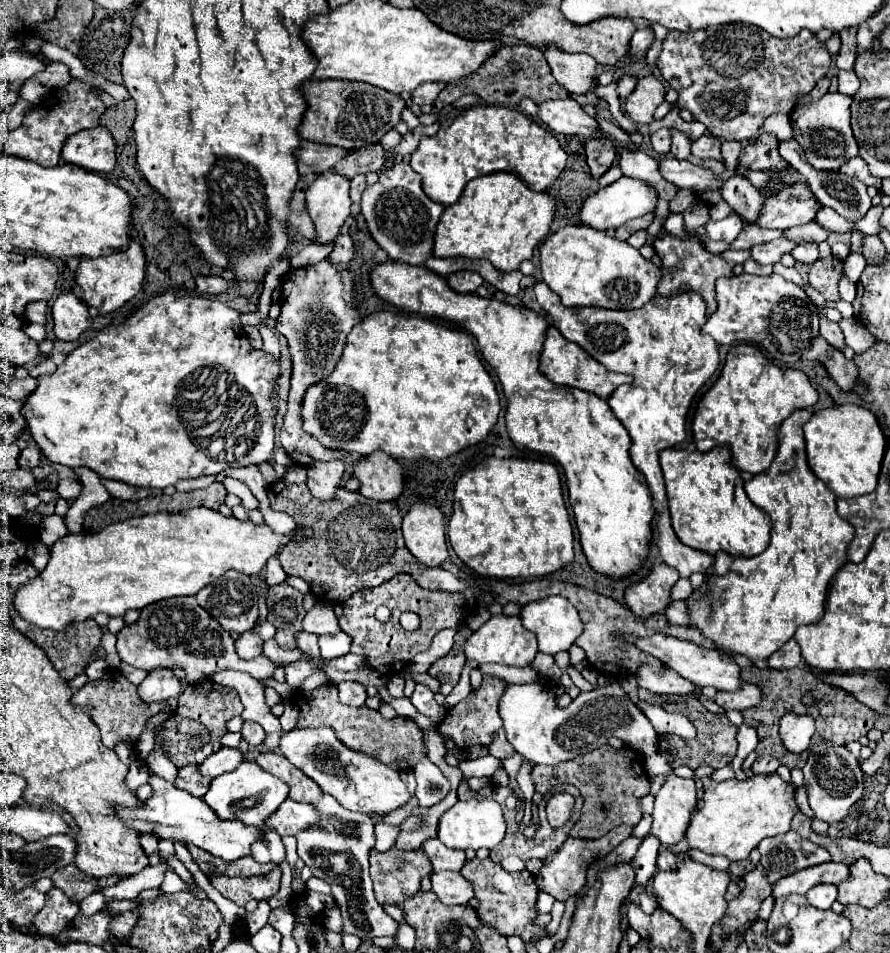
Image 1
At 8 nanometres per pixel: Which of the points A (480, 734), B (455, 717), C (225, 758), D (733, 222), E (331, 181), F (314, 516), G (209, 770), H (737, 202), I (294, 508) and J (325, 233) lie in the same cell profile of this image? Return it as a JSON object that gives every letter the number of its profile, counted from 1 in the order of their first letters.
{"A":1,"B":1,"C":2,"D":3,"E":4,"F":5,"G":2,"H":6,"I":5,"J":4}

